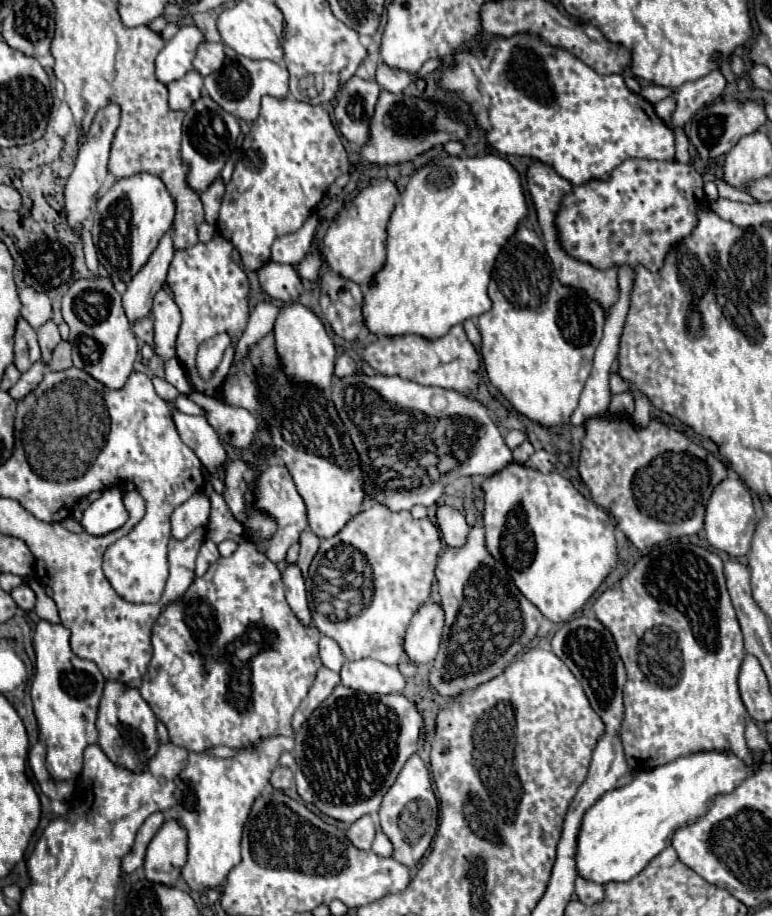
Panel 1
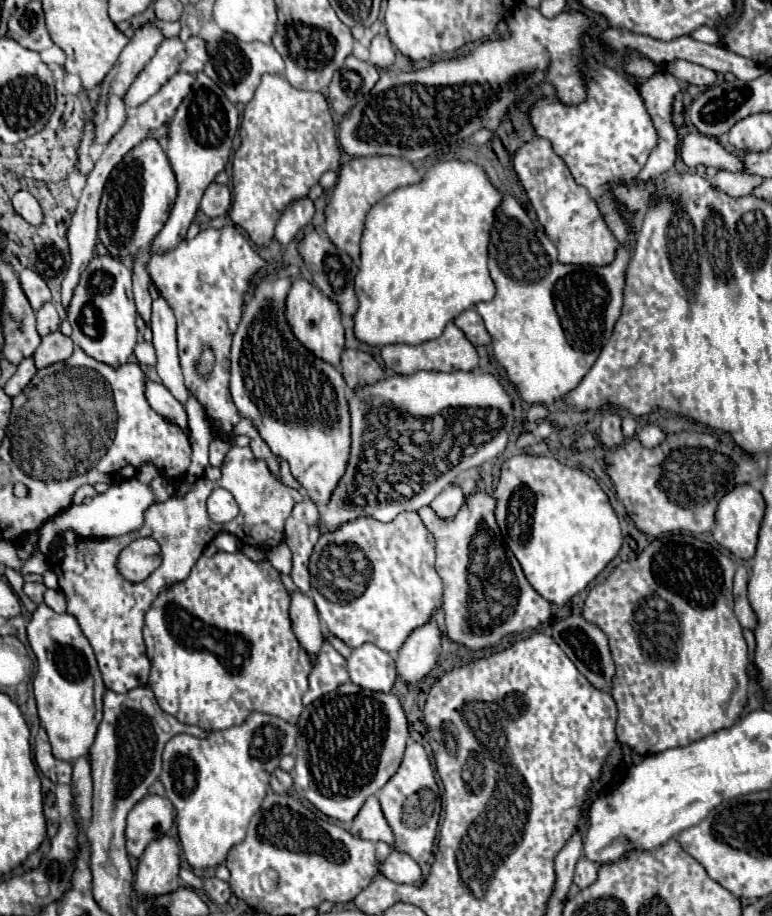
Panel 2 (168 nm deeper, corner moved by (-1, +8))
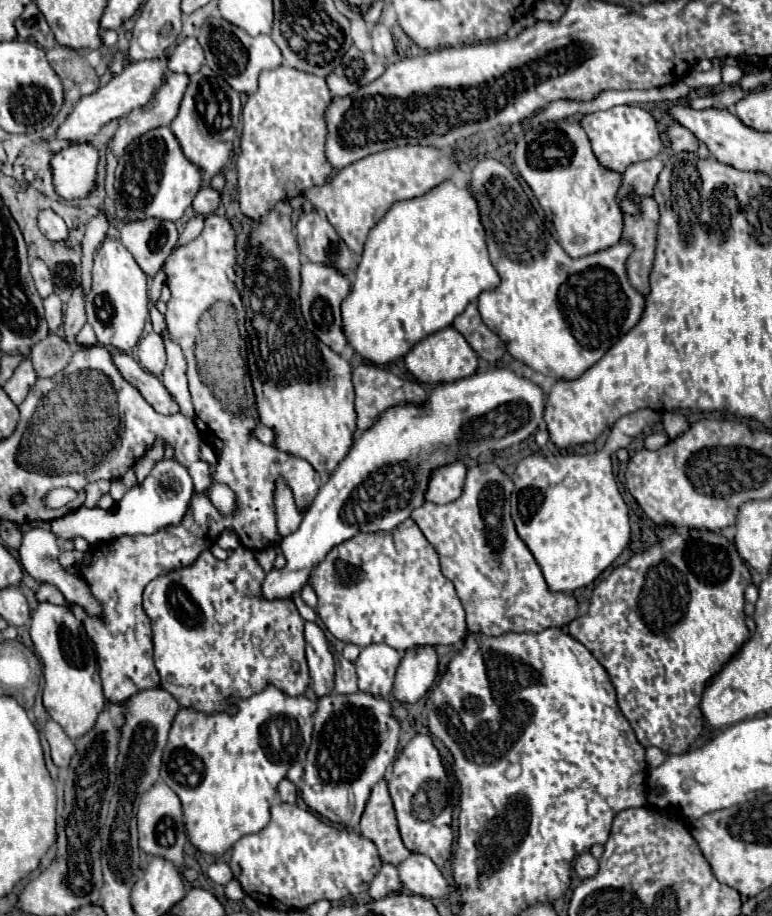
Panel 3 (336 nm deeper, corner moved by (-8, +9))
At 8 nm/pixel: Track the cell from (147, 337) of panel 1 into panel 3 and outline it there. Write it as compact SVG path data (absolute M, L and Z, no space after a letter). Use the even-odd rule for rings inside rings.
M135 221L123 225L119 237L141 271L155 277L163 267L167 253L177 245L177 227L171 221Z

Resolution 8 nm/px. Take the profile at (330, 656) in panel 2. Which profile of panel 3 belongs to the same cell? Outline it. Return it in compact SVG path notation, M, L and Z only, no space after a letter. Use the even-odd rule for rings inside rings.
M335 653L335 661L339 665L335 669L335 689L333 689L333 693L355 693L357 691L355 665L351 661L347 661L341 653Z

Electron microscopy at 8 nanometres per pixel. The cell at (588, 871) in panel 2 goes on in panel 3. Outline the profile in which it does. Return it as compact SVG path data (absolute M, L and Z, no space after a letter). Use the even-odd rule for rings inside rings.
M581 853L577 857L577 863L575 863L575 873L581 877L581 879L591 879L597 875L597 869L599 869L599 861L589 853Z

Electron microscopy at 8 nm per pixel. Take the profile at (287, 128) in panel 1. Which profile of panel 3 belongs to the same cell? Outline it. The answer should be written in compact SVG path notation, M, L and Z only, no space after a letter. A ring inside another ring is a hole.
M281 65L279 69L263 71L259 77L257 93L249 95L243 105L243 135L241 135L241 155L237 159L237 187L241 213L253 221L267 215L279 201L289 201L303 195L313 185L325 185L333 173L331 163L325 157L327 141L327 107L331 103L331 91L325 79L311 73L299 73L297 69Z

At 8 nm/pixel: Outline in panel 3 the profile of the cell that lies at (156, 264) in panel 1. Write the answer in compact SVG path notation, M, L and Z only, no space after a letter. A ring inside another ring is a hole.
M203 65L199 69L199 73L191 75L191 83L187 87L183 101L181 101L179 115L171 123L171 131L177 137L183 155L193 165L199 167L205 187L211 183L211 179L223 169L223 165L229 159L229 153L233 149L235 129L239 123L239 115L241 115L239 93L235 93L223 77L219 77L207 65Z

